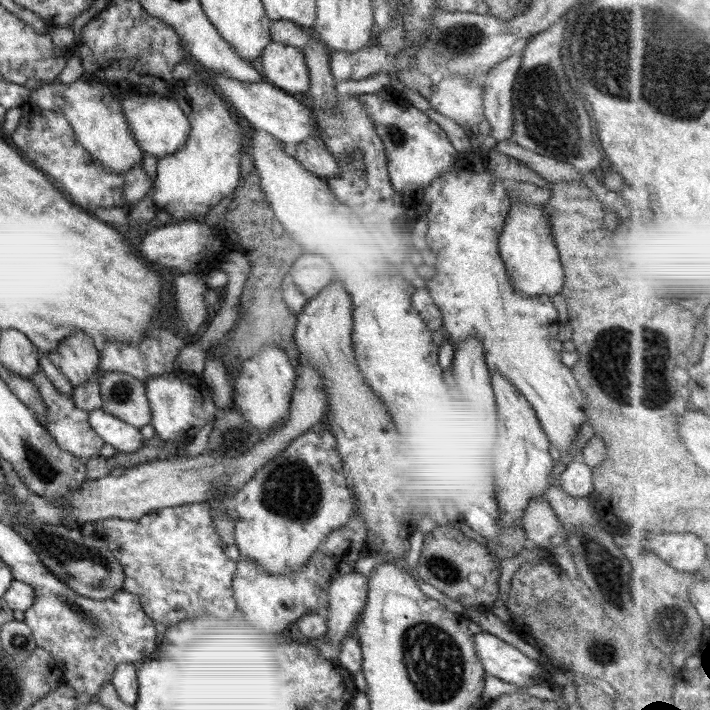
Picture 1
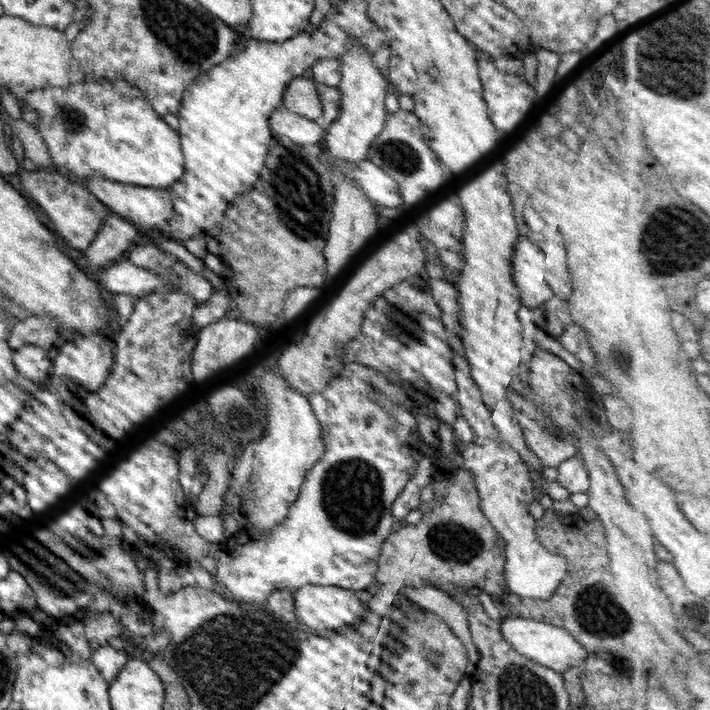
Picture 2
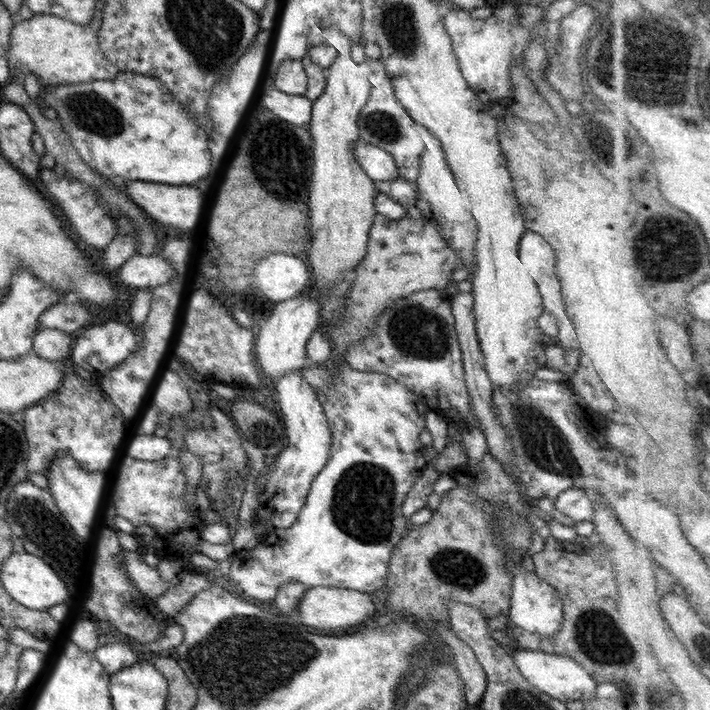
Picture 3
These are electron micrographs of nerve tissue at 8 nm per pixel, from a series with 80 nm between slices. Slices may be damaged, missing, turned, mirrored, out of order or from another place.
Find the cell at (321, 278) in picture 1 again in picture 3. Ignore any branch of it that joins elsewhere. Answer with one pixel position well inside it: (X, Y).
(280, 276)

